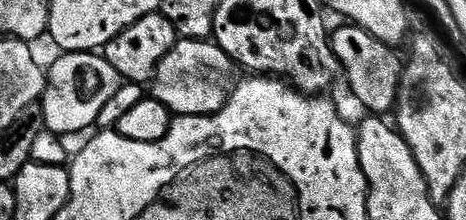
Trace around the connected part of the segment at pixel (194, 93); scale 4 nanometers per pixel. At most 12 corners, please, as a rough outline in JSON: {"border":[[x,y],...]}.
{"border":[[181,39],[151,82],[177,117],[231,99],[238,66],[212,40]]}

